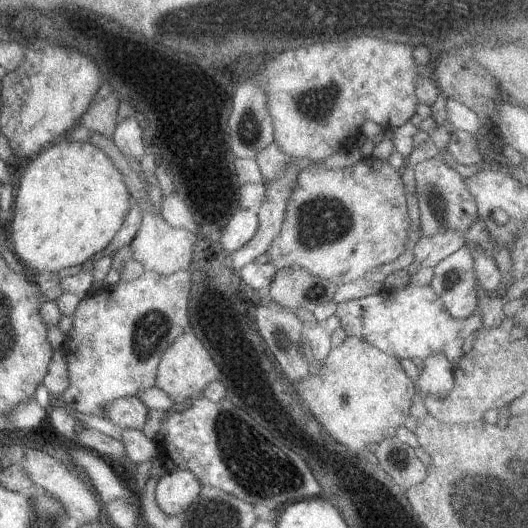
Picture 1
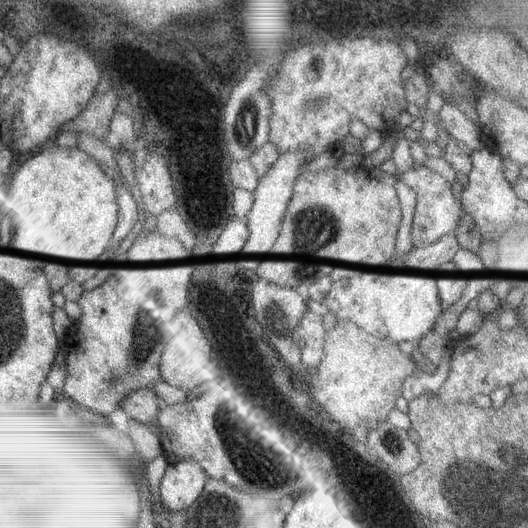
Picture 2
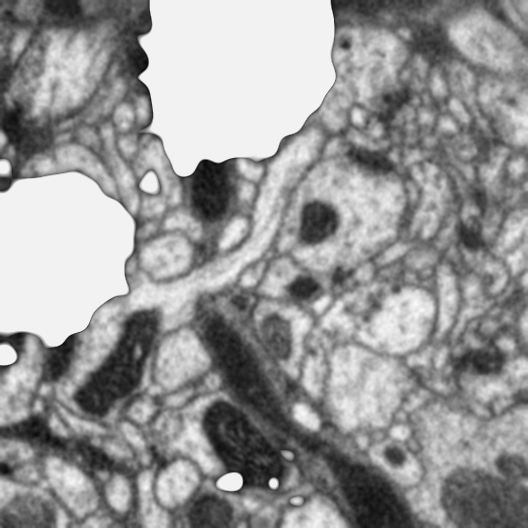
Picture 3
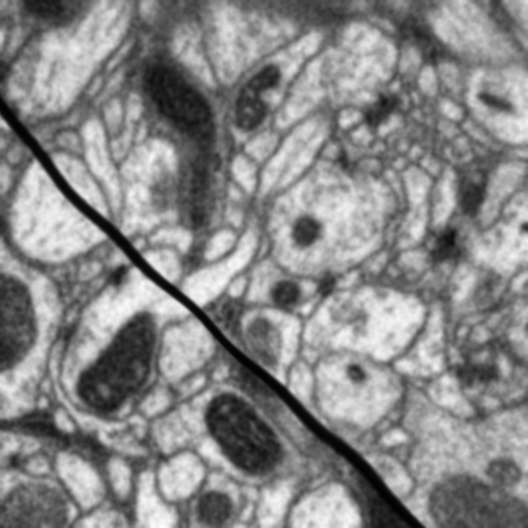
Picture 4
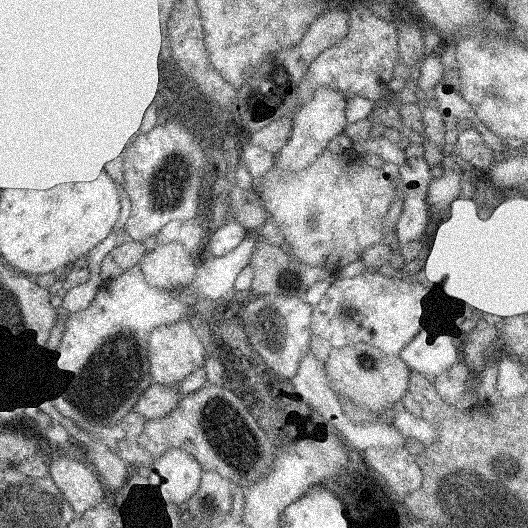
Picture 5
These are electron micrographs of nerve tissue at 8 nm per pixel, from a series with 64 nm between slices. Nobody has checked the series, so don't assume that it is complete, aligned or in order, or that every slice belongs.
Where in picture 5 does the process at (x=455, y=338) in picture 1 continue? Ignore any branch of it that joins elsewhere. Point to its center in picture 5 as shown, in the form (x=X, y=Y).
(x=389, y=313)

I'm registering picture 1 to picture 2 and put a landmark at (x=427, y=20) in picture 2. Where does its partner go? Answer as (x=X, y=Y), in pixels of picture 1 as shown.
(x=432, y=16)

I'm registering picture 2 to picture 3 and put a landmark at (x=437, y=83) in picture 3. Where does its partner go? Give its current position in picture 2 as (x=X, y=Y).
(x=431, y=89)

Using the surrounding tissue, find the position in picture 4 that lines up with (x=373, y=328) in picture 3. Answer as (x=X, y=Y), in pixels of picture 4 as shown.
(x=363, y=337)

